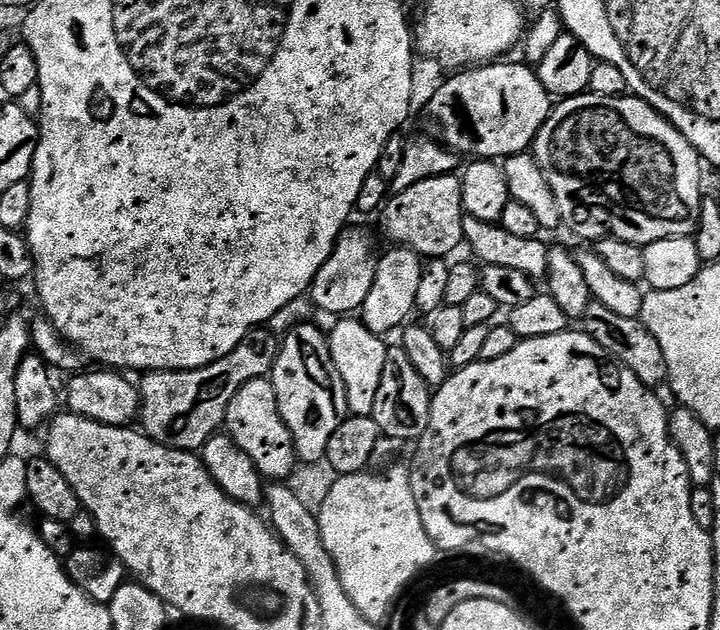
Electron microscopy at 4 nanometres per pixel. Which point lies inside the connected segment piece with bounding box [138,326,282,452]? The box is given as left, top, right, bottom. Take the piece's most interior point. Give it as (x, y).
(184, 409)

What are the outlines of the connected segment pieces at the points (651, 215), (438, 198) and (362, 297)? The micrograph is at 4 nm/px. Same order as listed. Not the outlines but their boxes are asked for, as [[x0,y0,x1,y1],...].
[[534,94,702,245],[384,175,465,258],[310,226,380,316]]

